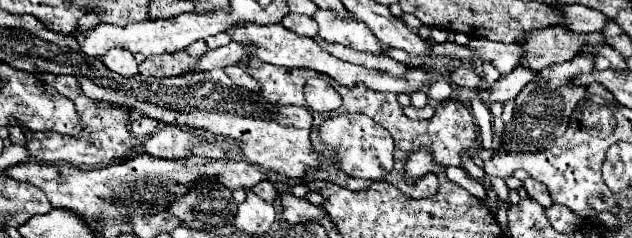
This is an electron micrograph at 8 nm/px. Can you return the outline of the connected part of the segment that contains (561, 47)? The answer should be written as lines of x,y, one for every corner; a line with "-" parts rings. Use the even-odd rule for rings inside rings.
561,25
547,27
545,31
541,29
531,31
523,41
523,49
525,49
523,65
541,71
543,67
551,67
577,57
579,51
587,45
599,47
605,45
605,39
601,33
573,35
573,31
567,31

